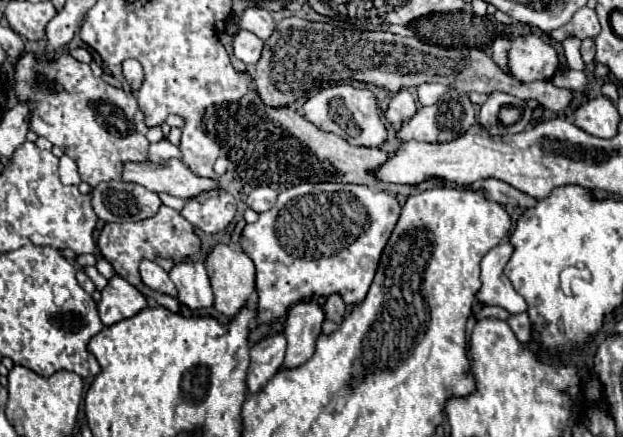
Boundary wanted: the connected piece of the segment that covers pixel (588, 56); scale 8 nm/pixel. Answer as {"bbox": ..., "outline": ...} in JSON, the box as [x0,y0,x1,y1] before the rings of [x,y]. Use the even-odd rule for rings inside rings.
{"bbox":[580,39,596,65],"outline":[[[584,39],[582,45],[580,45],[580,53],[582,53],[582,59],[586,65],[590,65],[594,61],[594,53],[596,53],[596,47],[594,47],[594,41],[592,39]]]}

